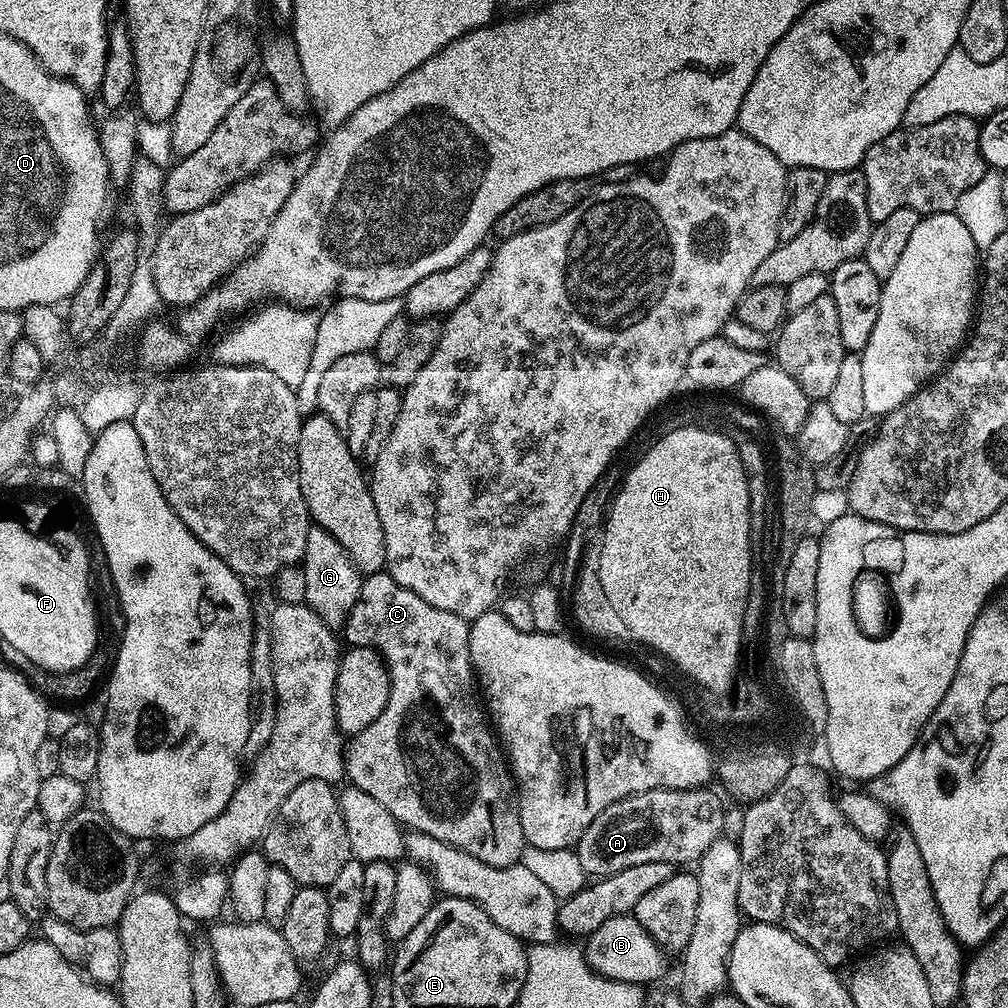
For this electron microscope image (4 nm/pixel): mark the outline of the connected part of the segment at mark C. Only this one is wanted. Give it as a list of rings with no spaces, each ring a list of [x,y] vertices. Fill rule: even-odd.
[[[387,570],[365,575],[361,579],[360,596],[344,620],[342,636],[345,636],[343,636],[345,641],[349,640],[347,642],[349,645],[357,648],[373,648],[375,652],[380,653],[380,659],[384,661],[388,670],[388,701],[382,714],[372,716],[368,720],[366,730],[355,733],[347,741],[344,770],[351,787],[366,790],[366,794],[370,794],[370,798],[378,798],[378,802],[382,802],[382,806],[386,806],[386,810],[390,810],[392,817],[405,829],[413,828],[414,831],[420,832],[421,837],[436,838],[438,842],[449,844],[458,850],[466,850],[466,854],[474,854],[474,858],[478,858],[490,866],[505,868],[511,864],[521,863],[526,845],[520,821],[518,792],[514,787],[514,777],[510,771],[509,761],[486,719],[486,712],[478,699],[477,689],[476,692],[472,689],[474,669],[468,645],[469,627],[469,621],[458,618],[458,614],[450,614],[450,610],[438,610],[438,606],[430,606],[430,602],[422,602],[422,598],[418,598],[418,594],[414,594],[414,590],[406,590],[406,586],[398,586],[398,582],[394,582],[394,578]]]

